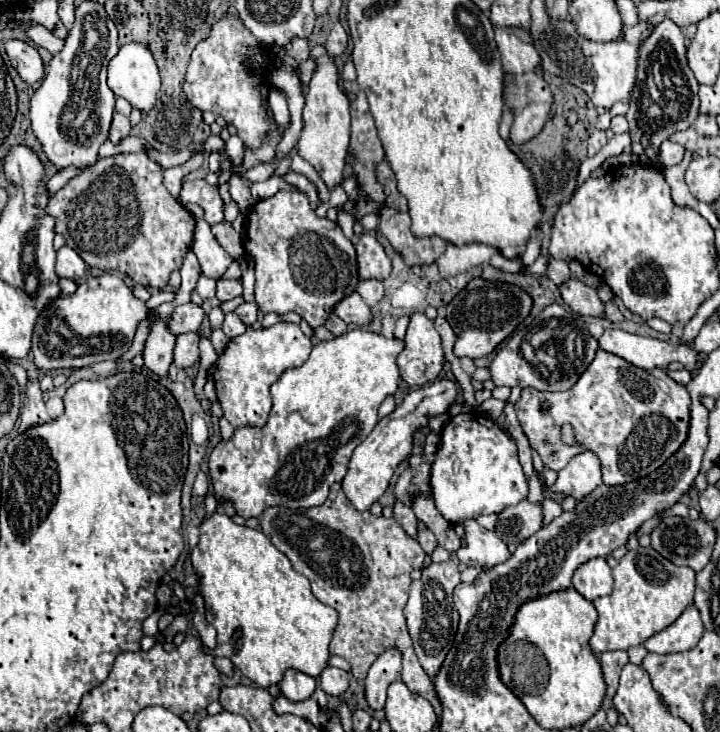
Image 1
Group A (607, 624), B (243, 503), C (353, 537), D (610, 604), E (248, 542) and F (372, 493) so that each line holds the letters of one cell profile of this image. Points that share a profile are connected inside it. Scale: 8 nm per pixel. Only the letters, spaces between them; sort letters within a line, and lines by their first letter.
A D
B
C
E
F

